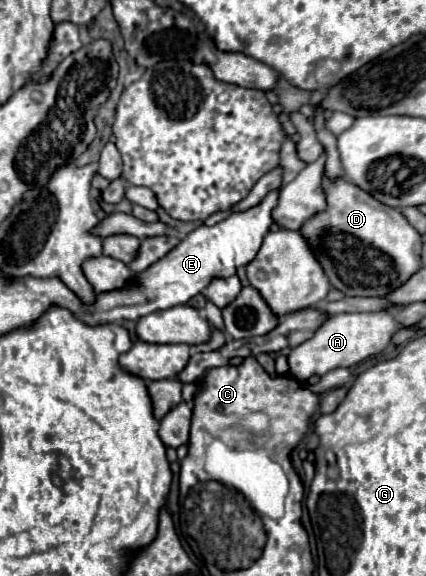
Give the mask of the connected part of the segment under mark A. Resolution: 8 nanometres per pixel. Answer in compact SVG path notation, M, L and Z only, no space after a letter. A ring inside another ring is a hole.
M388 311L380 313L340 313L340 315L330 315L322 327L314 333L312 339L306 343L294 347L288 355L290 363L290 373L298 381L306 381L312 375L324 375L336 367L352 367L380 351L384 351L392 335L398 331L398 321Z

